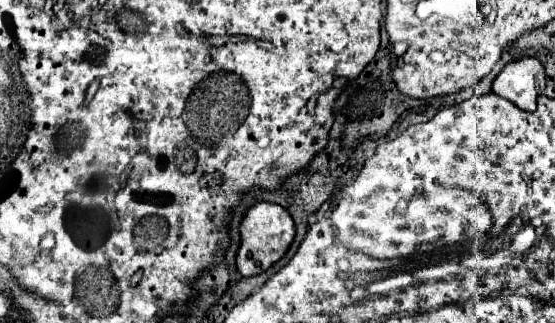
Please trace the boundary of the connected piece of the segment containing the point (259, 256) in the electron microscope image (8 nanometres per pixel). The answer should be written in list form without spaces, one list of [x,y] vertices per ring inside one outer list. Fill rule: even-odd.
[[[255,202],[241,224],[241,246],[237,252],[237,270],[249,278],[255,274],[265,272],[271,268],[277,260],[283,258],[283,254],[289,250],[291,242],[295,238],[295,224],[293,218],[285,208],[279,204],[269,204],[269,202]]]

